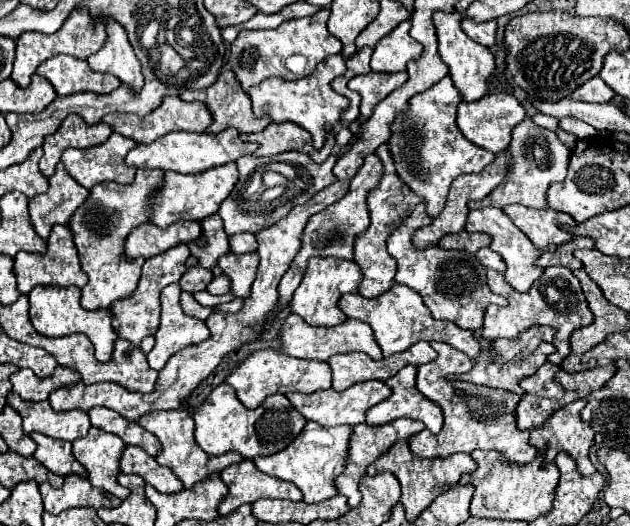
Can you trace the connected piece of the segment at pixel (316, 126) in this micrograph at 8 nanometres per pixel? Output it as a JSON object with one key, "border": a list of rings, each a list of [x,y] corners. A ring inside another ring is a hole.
{"border":[[[337,54],[337,56],[329,56],[323,62],[319,62],[315,72],[307,78],[293,80],[293,82],[281,80],[281,78],[269,78],[249,90],[249,98],[253,102],[253,114],[257,118],[269,116],[271,122],[275,124],[293,122],[297,126],[303,126],[313,136],[313,146],[319,150],[323,148],[329,132],[333,132],[333,128],[341,122],[341,112],[349,106],[347,98],[337,94],[331,88],[331,80],[341,76],[343,72],[345,72],[345,58]]]}

